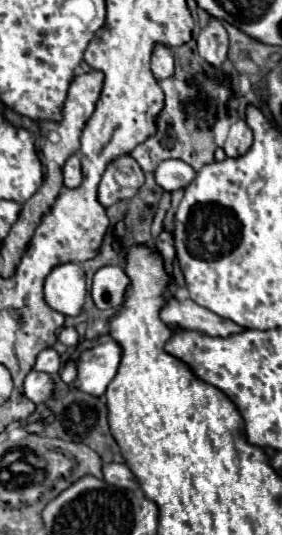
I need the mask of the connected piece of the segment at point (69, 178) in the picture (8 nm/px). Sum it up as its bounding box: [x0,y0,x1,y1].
[63,154,83,188]

